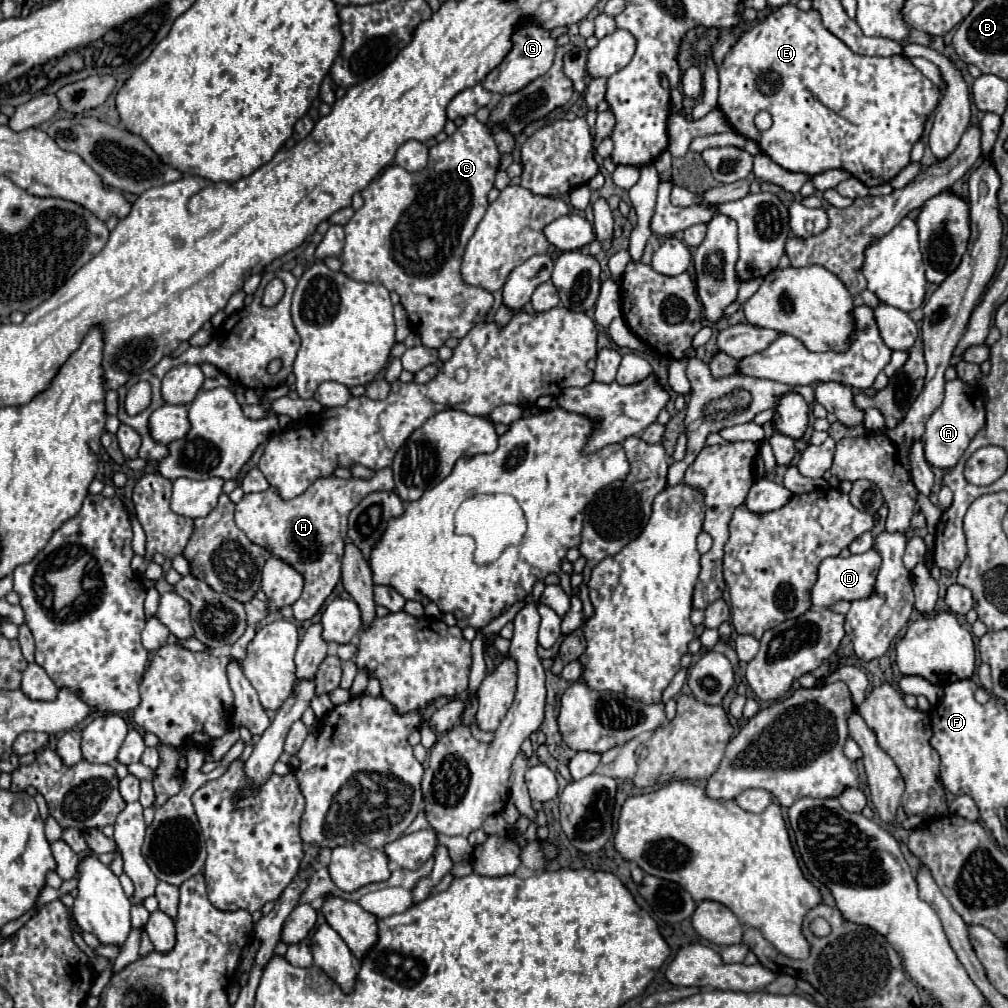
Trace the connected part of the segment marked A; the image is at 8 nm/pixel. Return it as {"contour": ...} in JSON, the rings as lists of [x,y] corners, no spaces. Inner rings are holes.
{"contour":[[[956,378],[946,382],[946,396],[942,406],[930,416],[926,422],[924,432],[924,456],[930,466],[936,468],[954,468],[956,462],[962,458],[964,450],[968,448],[970,440],[976,436],[980,428],[984,428],[986,422],[986,410],[984,410],[984,398],[980,392],[976,392],[970,384]]]}

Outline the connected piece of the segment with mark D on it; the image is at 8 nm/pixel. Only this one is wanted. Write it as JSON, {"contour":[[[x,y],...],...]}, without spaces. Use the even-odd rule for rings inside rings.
{"contour":[[[868,550],[864,554],[856,554],[850,558],[842,558],[842,556],[824,558],[818,566],[818,578],[810,590],[812,606],[814,608],[828,608],[838,600],[860,600],[860,598],[870,596],[870,592],[874,590],[874,580],[876,580],[880,562],[882,562],[882,558],[874,550]]]}

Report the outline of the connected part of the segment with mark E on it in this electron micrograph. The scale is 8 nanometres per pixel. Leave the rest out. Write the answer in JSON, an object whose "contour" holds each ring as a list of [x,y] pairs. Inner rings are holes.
{"contour":[[[794,4],[774,10],[766,20],[750,28],[726,54],[718,74],[720,110],[728,116],[728,122],[738,134],[756,140],[760,150],[776,164],[790,172],[806,174],[842,168],[866,186],[886,184],[910,164],[910,150],[922,136],[926,118],[940,100],[938,86],[934,86],[920,70],[916,70],[908,58],[888,56],[874,60],[874,56],[858,56],[822,26],[820,14],[816,10],[802,12]],[[760,110],[766,110],[772,116],[772,126],[764,132],[754,126],[754,116]],[[854,126],[866,128],[870,136],[858,136],[858,128]]]}

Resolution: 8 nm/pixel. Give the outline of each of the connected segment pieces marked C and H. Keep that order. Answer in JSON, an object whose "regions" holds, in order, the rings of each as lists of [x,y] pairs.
{"regions":[[[[466,116],[466,122],[444,142],[430,148],[428,166],[422,172],[408,172],[396,164],[388,166],[364,190],[364,206],[354,212],[344,226],[346,246],[340,256],[342,272],[358,282],[376,282],[400,296],[412,328],[424,346],[440,348],[448,338],[464,338],[478,322],[486,318],[494,304],[492,292],[480,286],[468,286],[462,280],[460,264],[468,240],[480,224],[488,208],[488,192],[494,188],[494,178],[500,164],[500,152],[494,144],[492,132],[476,116]]],[[[390,468],[378,470],[374,474],[372,480],[360,480],[360,478],[350,478],[350,480],[342,480],[342,478],[318,478],[304,494],[292,498],[292,500],[282,500],[278,496],[278,492],[274,492],[274,488],[268,488],[266,492],[256,492],[256,494],[246,494],[238,504],[236,504],[236,526],[254,542],[260,544],[264,548],[268,548],[274,556],[286,560],[288,564],[292,564],[294,568],[298,568],[298,572],[302,572],[302,576],[306,578],[302,596],[292,604],[294,610],[294,618],[296,620],[310,620],[324,604],[324,600],[332,594],[334,586],[340,582],[340,564],[342,564],[342,554],[344,554],[344,542],[346,542],[346,526],[348,526],[348,516],[350,512],[362,502],[362,498],[366,498],[370,492],[380,492],[380,490],[394,490],[394,476]]]]}

